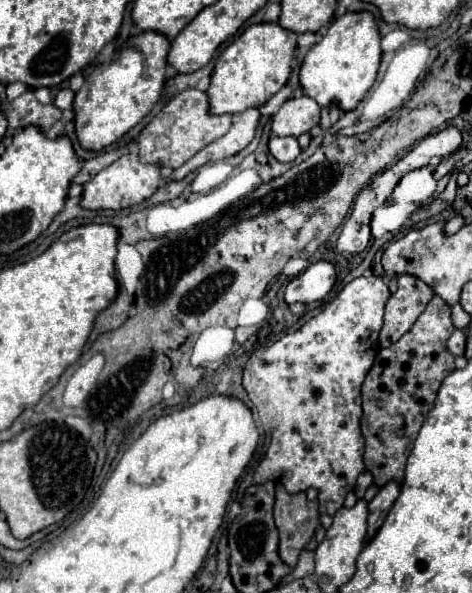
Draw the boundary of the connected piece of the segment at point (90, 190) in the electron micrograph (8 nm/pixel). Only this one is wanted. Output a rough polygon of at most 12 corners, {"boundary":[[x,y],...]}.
{"boundary":[[121,156],[83,186],[87,210],[141,204],[161,168]]}

